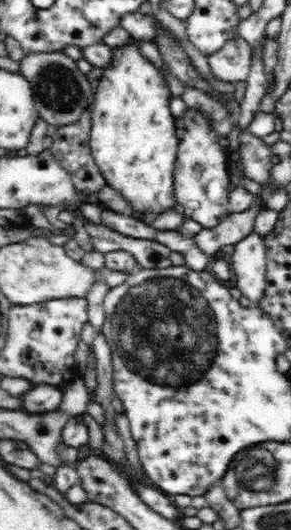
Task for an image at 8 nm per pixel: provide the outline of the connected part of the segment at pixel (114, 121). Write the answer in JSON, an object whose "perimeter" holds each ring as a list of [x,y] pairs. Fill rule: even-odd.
{"perimeter":[[[139,44],[120,45],[111,48],[111,59],[107,66],[103,67],[103,74],[98,79],[99,84],[97,85],[96,92],[93,95],[93,103],[91,107],[92,111],[92,121],[91,121],[91,131],[90,131],[90,149],[92,152],[92,157],[95,160],[98,169],[106,180],[106,183],[111,185],[111,188],[115,188],[118,192],[128,200],[132,207],[132,211],[145,213],[145,212],[155,212],[155,215],[166,212],[171,208],[177,206],[176,197],[174,196],[174,168],[175,160],[178,153],[179,139],[178,133],[176,133],[176,117],[173,116],[170,108],[170,101],[172,95],[171,90],[167,87],[167,82],[163,78],[163,74],[159,72],[159,68],[145,58],[141,52],[139,52]]]}

